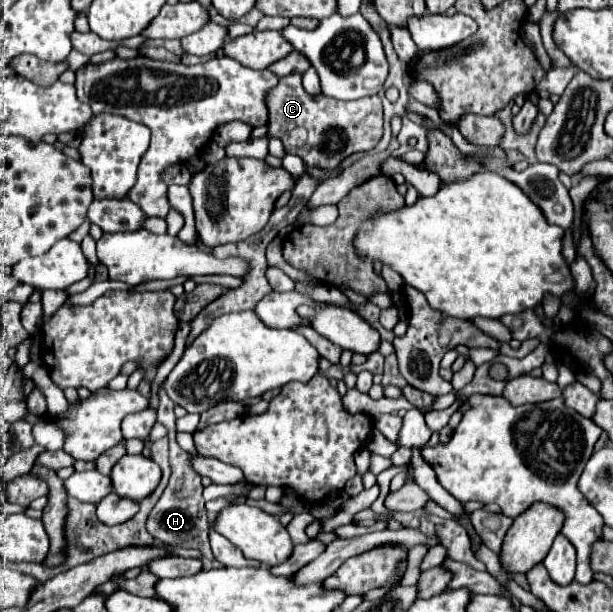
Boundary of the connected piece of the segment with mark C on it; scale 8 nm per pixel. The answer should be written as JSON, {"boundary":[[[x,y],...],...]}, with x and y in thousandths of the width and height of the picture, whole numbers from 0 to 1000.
{"boundary":[[[473,119],[457,126],[454,139],[437,149],[437,224],[450,224],[463,234],[467,250],[486,253],[502,273],[548,276],[564,257],[584,247],[604,247],[617,237],[623,224],[623,165],[617,155],[581,162],[581,165],[548,165],[529,155],[502,155],[493,142],[493,123]]]}

